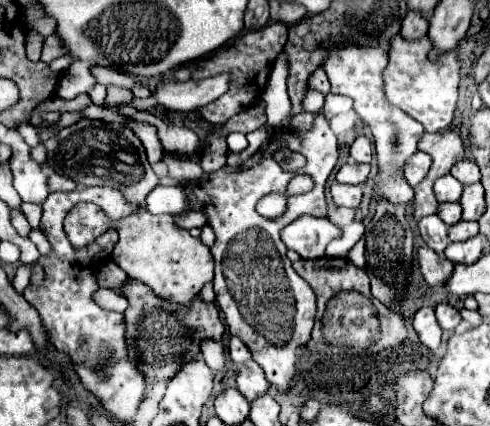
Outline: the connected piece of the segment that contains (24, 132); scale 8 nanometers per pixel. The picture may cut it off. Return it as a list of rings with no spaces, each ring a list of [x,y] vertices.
[[[22,122],[22,124],[18,126],[18,130],[20,130],[20,135],[31,148],[40,142],[40,140],[38,140],[38,132],[36,132],[36,128],[30,126],[28,122]]]

